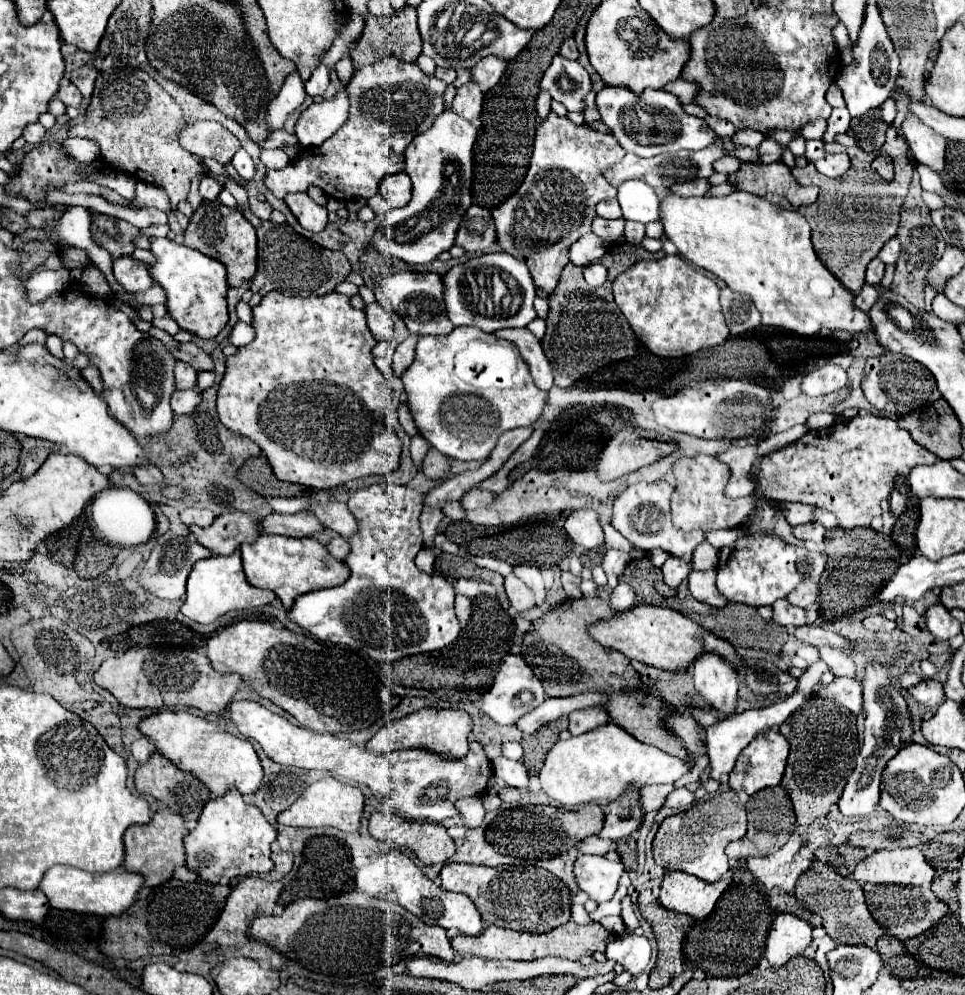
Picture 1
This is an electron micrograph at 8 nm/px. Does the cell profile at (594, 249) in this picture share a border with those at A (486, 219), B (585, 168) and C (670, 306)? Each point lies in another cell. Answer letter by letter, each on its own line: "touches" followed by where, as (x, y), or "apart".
A: apart
B: touches (575, 242)
C: apart

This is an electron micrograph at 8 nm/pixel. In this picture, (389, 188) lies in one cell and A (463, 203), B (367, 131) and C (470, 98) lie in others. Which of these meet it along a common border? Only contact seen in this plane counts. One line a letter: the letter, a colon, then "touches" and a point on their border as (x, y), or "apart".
A: touches (411, 189)
B: touches (387, 176)
C: apart

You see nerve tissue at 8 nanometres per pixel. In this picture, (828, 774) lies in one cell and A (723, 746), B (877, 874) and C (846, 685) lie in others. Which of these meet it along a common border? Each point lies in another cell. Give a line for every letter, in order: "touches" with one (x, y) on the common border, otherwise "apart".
A: touches (795, 710)
B: apart
C: touches (835, 701)

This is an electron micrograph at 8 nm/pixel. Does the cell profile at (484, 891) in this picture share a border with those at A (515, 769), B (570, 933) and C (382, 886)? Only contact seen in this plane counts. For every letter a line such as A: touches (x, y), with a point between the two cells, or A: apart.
A: apart
B: touches (526, 931)
C: touches (470, 900)

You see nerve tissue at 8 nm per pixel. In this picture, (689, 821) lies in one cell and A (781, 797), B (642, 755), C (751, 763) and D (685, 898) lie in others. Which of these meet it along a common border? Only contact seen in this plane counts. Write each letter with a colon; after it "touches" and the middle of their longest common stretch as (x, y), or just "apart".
A: touches (741, 836)
B: apart
C: touches (732, 790)
D: touches (697, 876)

